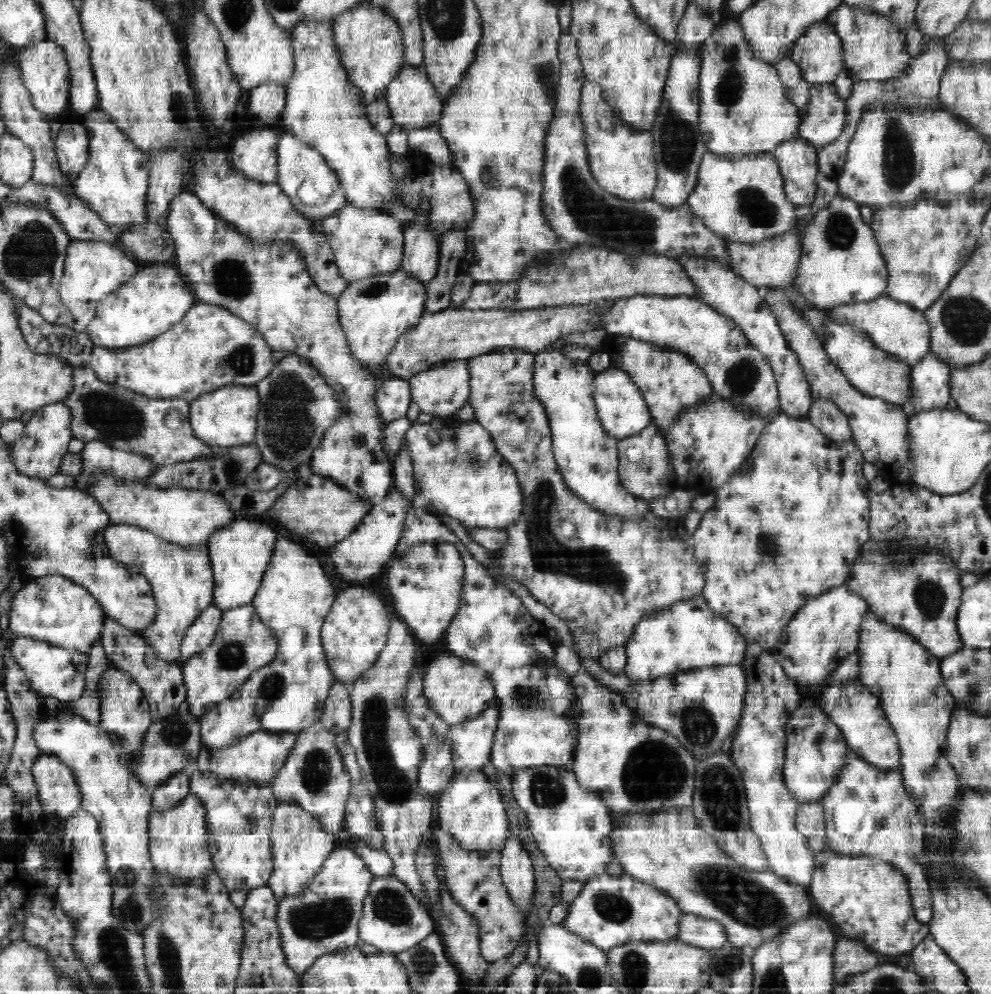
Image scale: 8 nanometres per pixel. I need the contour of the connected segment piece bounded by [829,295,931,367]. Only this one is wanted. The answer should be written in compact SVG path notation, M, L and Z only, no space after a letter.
M883 295L863 303L841 304L832 307L829 311L836 321L848 322L848 325L852 325L854 329L870 336L880 350L890 353L912 367L923 356L931 354L931 326L927 324L923 312L915 310L908 303L901 303Z

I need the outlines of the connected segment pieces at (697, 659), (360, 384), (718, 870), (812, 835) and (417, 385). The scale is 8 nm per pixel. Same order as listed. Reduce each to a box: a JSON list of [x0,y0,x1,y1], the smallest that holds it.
[[623,595,747,683],[166,185,393,500],[610,808,811,951],[796,802,827,853],[408,360,471,417]]

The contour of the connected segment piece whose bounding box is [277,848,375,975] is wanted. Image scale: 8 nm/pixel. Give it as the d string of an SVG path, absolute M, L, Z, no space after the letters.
M354 848L334 849L317 876L295 897L279 901L277 920L287 965L303 975L319 956L359 946L363 902L375 876Z

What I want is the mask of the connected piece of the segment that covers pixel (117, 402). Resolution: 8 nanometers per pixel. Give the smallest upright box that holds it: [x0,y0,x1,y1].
[63,366,212,466]

